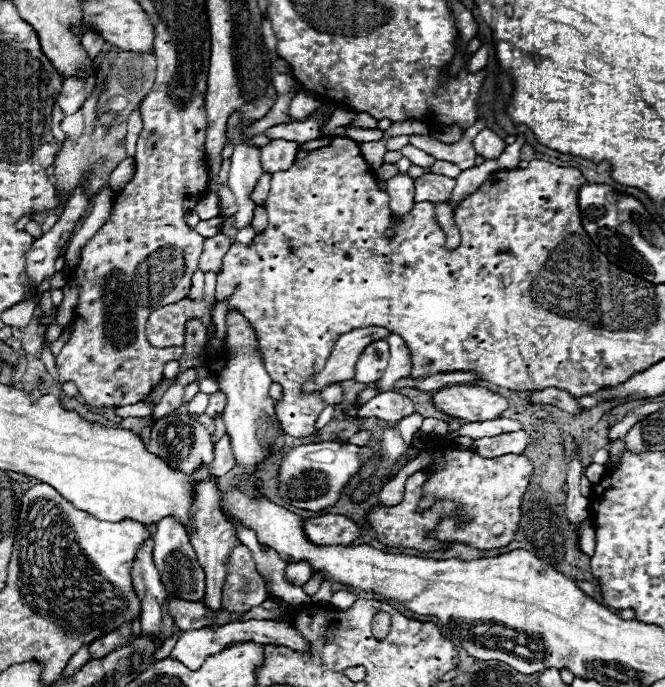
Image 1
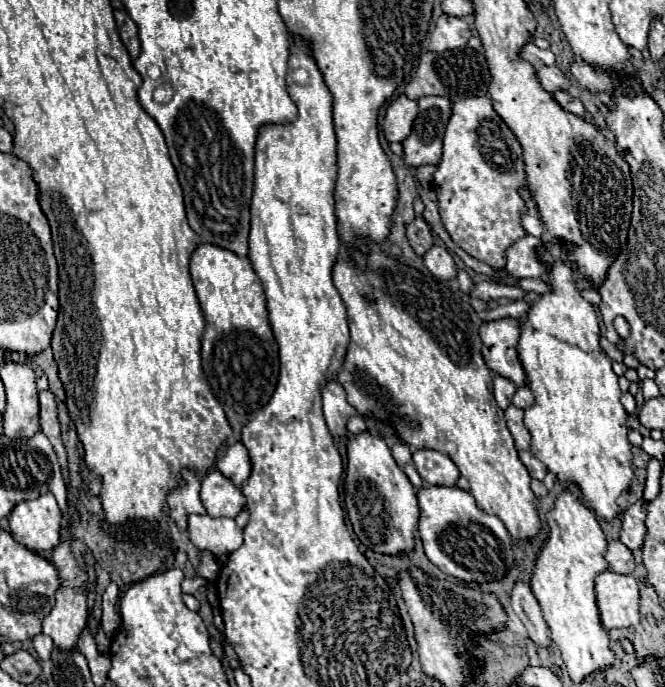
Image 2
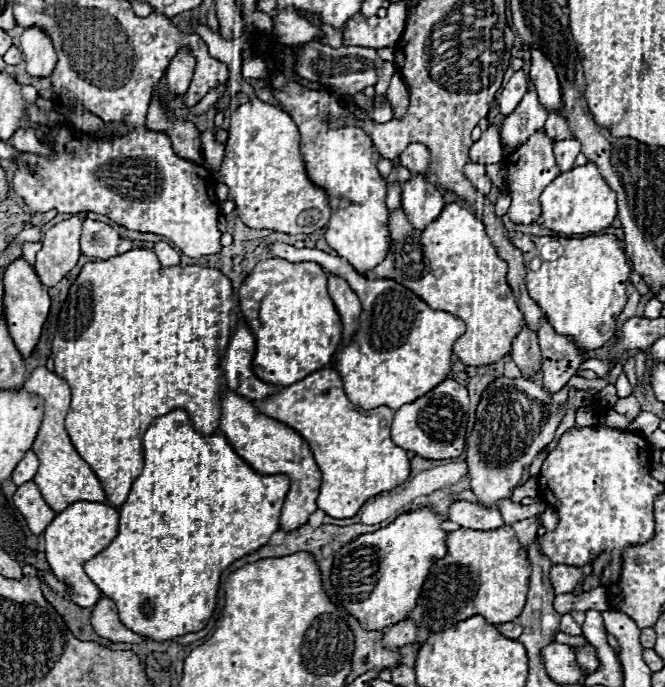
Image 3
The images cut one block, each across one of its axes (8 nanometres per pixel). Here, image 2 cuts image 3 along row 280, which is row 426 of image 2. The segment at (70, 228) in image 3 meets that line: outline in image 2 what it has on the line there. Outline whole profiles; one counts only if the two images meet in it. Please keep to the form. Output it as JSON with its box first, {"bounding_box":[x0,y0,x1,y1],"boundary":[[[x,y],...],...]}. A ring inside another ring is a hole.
{"bounding_box":[40,390,68,478],"boundary":[[[46,390],[40,392],[40,428],[46,434],[46,438],[52,442],[60,466],[62,466],[62,474],[64,478],[68,478],[68,470],[66,470],[66,448],[60,440],[60,424],[58,424],[58,416],[56,416],[56,400],[54,396]]]}

